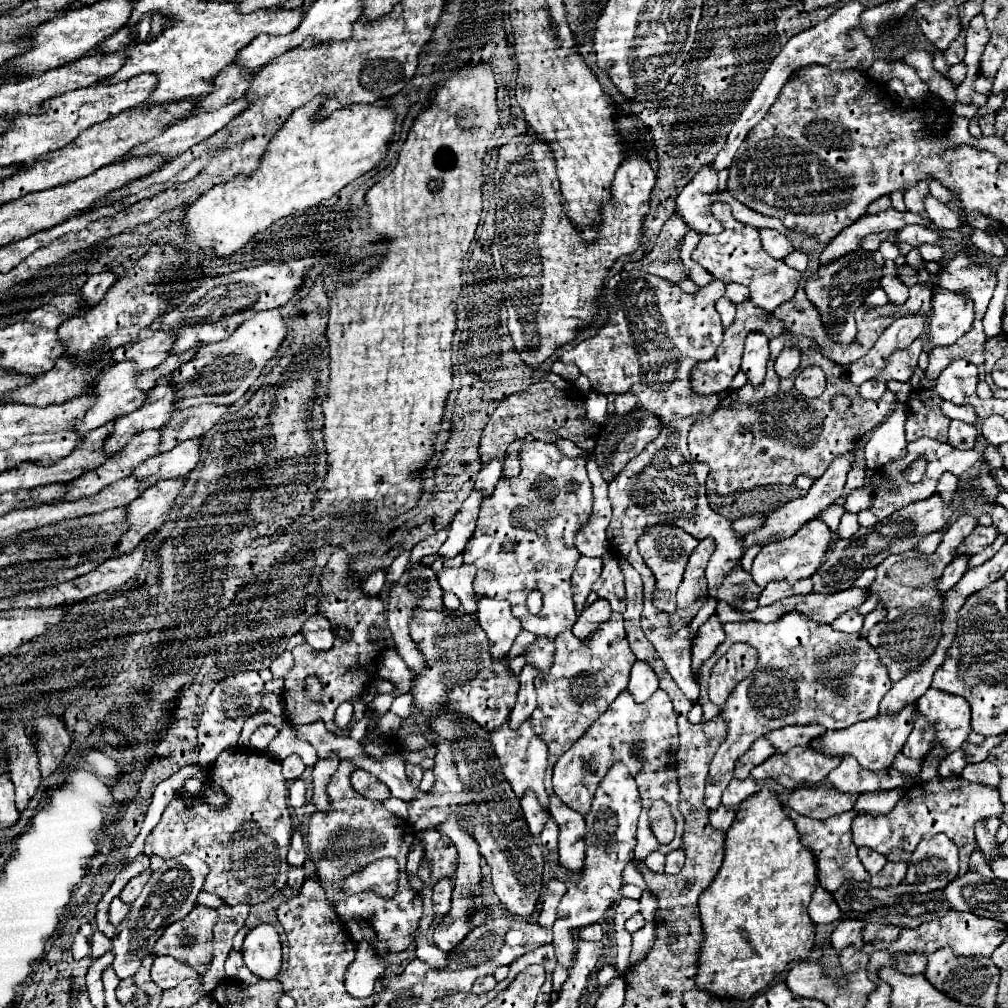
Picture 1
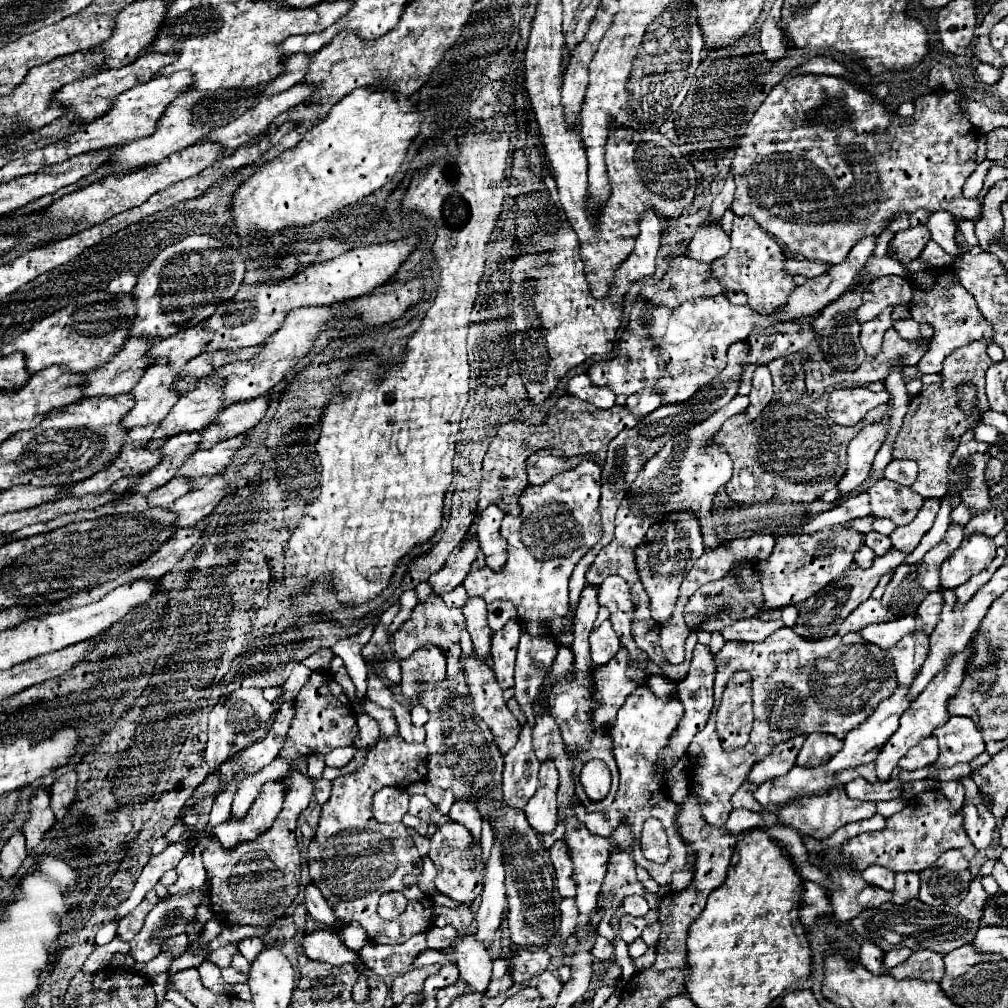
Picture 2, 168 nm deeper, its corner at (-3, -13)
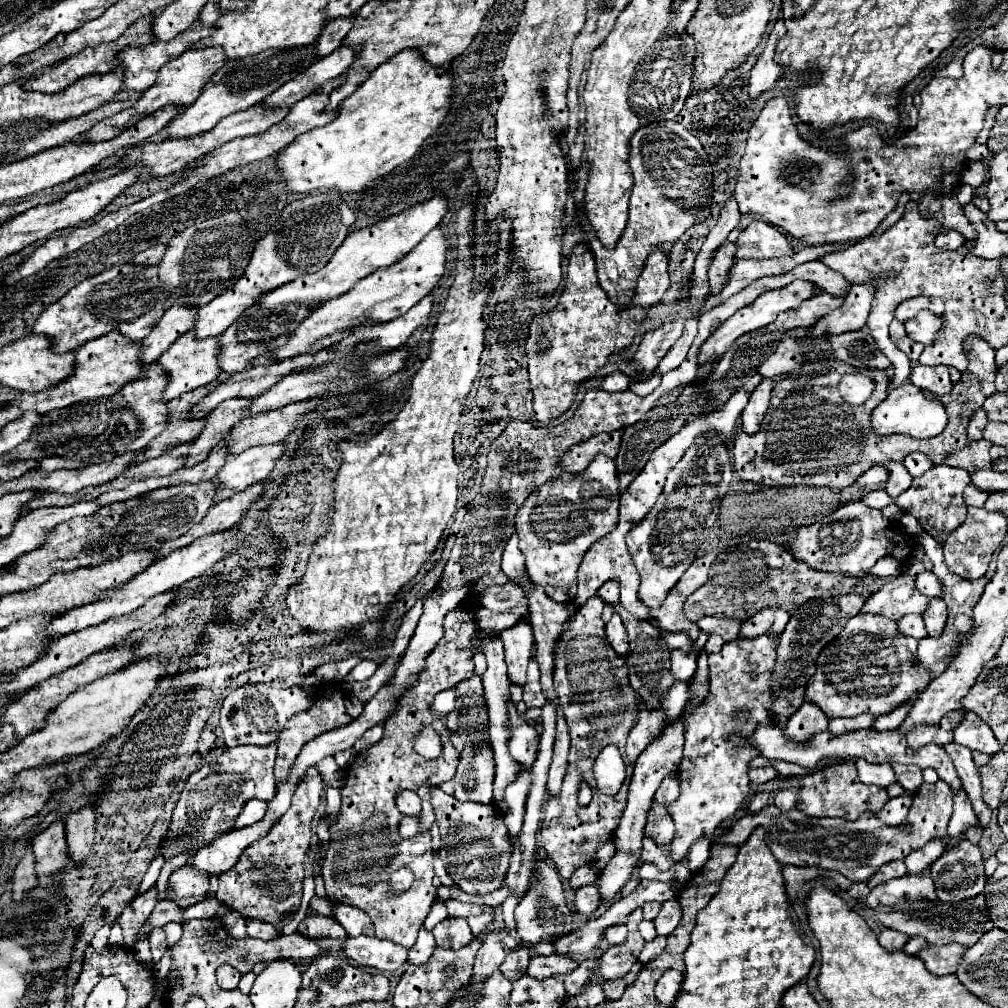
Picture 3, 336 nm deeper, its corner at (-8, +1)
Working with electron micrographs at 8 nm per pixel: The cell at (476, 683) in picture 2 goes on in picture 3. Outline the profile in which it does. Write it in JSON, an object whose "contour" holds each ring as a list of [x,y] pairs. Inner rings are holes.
{"contour":[[[513,701],[507,703],[507,711],[509,711],[509,721],[507,721],[509,753],[515,761],[523,761],[525,765],[533,765],[533,761],[537,757],[537,749],[539,749],[535,727],[517,717],[517,709],[515,709]]]}

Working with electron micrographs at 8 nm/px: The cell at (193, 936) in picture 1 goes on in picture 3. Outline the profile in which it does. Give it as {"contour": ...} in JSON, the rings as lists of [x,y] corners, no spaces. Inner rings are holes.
{"contour":[[[219,965],[217,967],[217,983],[221,989],[235,989],[239,985],[241,973],[231,965]]]}

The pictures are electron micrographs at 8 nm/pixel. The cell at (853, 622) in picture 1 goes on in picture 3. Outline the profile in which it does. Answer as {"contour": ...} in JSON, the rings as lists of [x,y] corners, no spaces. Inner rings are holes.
{"contour":[[[909,613],[909,615],[903,615],[901,619],[897,619],[897,629],[903,635],[911,635],[915,639],[927,637],[927,629],[925,629],[925,623],[923,623],[923,617],[915,615],[915,613]]]}

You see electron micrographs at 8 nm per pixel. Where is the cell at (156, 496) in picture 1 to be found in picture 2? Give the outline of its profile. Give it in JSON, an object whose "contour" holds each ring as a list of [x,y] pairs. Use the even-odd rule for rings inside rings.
{"contour":[[[216,475],[212,479],[212,489],[196,489],[184,495],[182,499],[174,501],[170,511],[178,515],[176,527],[194,527],[198,521],[208,517],[218,503],[230,495],[230,485],[222,479],[222,475]]]}

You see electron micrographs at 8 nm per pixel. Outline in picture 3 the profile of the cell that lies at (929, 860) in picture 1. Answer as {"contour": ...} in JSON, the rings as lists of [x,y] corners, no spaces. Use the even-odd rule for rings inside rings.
{"contour":[[[961,839],[931,865],[931,879],[937,897],[945,903],[963,901],[983,893],[987,877],[979,847]]]}

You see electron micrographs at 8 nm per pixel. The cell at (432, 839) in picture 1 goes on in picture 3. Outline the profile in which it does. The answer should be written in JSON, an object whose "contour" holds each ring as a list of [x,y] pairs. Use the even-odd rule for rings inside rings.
{"contour":[[[431,787],[431,805],[441,829],[441,853],[443,859],[451,849],[451,863],[447,863],[447,873],[457,887],[465,893],[485,895],[503,885],[509,857],[507,853],[507,829],[503,829],[501,811],[495,805],[461,803],[455,797],[443,793],[439,787]]]}

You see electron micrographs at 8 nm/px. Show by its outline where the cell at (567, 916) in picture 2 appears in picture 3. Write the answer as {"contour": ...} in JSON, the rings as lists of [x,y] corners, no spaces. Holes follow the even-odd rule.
{"contour":[[[585,885],[575,891],[575,909],[579,915],[589,917],[597,907],[599,907],[599,891],[595,885]]]}

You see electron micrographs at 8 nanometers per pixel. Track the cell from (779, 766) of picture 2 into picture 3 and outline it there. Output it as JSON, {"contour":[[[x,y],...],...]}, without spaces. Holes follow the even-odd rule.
{"contour":[[[803,703],[787,721],[787,727],[783,729],[785,737],[789,737],[791,741],[809,741],[811,735],[821,733],[823,729],[827,729],[827,715],[823,711],[819,711],[817,705],[811,703]]]}

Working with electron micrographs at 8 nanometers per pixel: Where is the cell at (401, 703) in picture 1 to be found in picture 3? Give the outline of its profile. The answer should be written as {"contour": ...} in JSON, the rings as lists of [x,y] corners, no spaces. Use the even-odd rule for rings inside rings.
{"contour":[[[441,691],[435,695],[433,703],[431,703],[431,711],[439,717],[447,715],[451,709],[455,707],[455,693],[453,691]]]}

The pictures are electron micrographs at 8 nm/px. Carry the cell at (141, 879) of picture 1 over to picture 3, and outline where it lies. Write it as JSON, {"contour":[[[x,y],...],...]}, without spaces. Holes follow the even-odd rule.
{"contour":[[[151,887],[145,893],[139,893],[127,907],[125,911],[119,915],[117,923],[123,927],[123,937],[125,937],[125,947],[133,949],[137,943],[137,933],[143,927],[143,923],[147,921],[149,913],[153,911],[153,907],[159,901],[159,891],[157,887]]]}

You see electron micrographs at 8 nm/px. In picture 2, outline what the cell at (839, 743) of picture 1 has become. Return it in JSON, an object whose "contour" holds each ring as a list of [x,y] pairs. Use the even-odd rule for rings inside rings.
{"contour":[[[972,643],[966,645],[964,651],[960,653],[954,653],[952,657],[946,659],[946,667],[928,683],[926,691],[922,691],[922,695],[918,695],[918,699],[914,699],[912,707],[902,715],[900,719],[900,727],[898,731],[890,737],[890,741],[882,747],[882,751],[878,753],[878,759],[876,759],[876,771],[878,771],[878,777],[882,781],[886,781],[892,773],[892,769],[898,765],[900,757],[904,757],[908,753],[908,749],[912,749],[914,745],[918,745],[922,739],[930,737],[934,729],[938,729],[942,723],[946,723],[946,719],[950,719],[950,713],[948,713],[948,701],[950,701],[950,695],[956,695],[958,693],[958,687],[962,683],[962,675],[966,673],[966,663],[970,661],[970,655],[974,655],[974,647]]]}

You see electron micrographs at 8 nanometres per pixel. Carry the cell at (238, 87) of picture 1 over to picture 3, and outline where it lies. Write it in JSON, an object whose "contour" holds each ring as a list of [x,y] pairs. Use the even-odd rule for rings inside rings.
{"contour":[[[339,17],[339,19],[329,21],[323,27],[319,39],[315,41],[315,49],[317,49],[317,55],[319,57],[325,57],[325,55],[333,53],[341,45],[341,39],[351,29],[351,21],[353,21],[353,17]]]}

